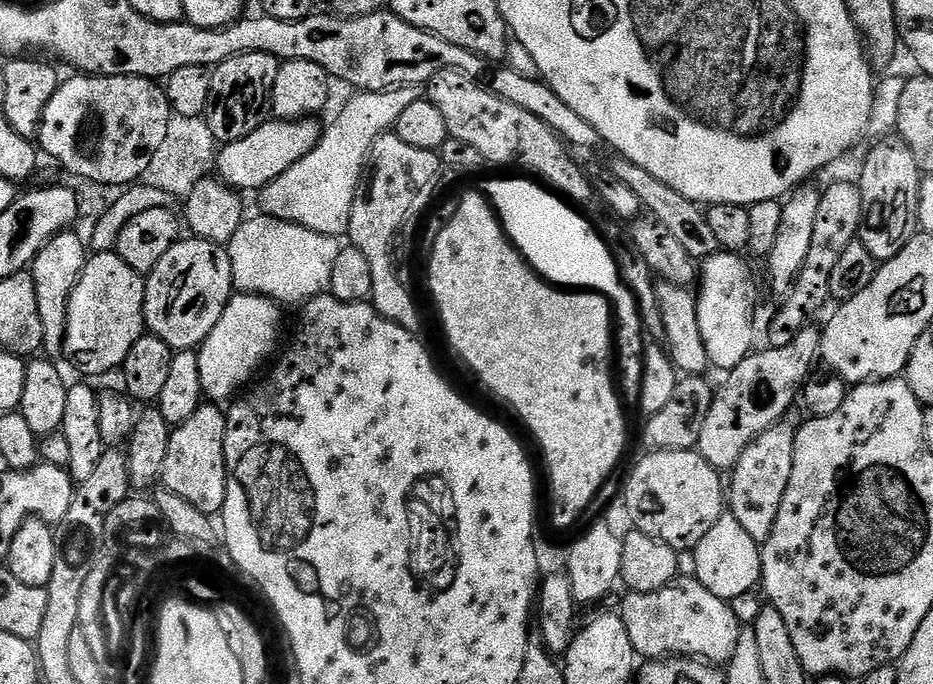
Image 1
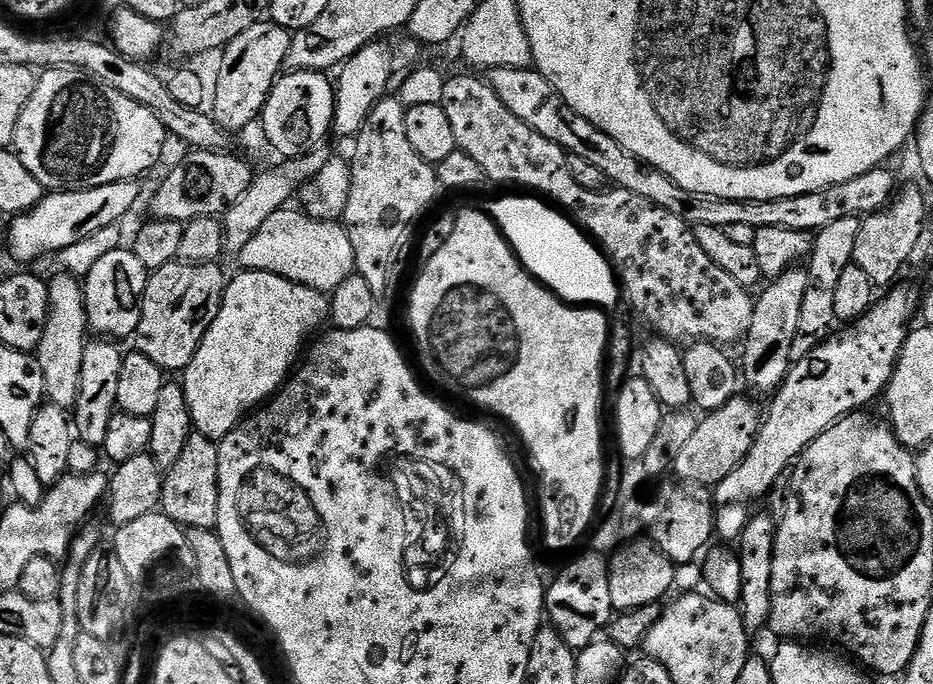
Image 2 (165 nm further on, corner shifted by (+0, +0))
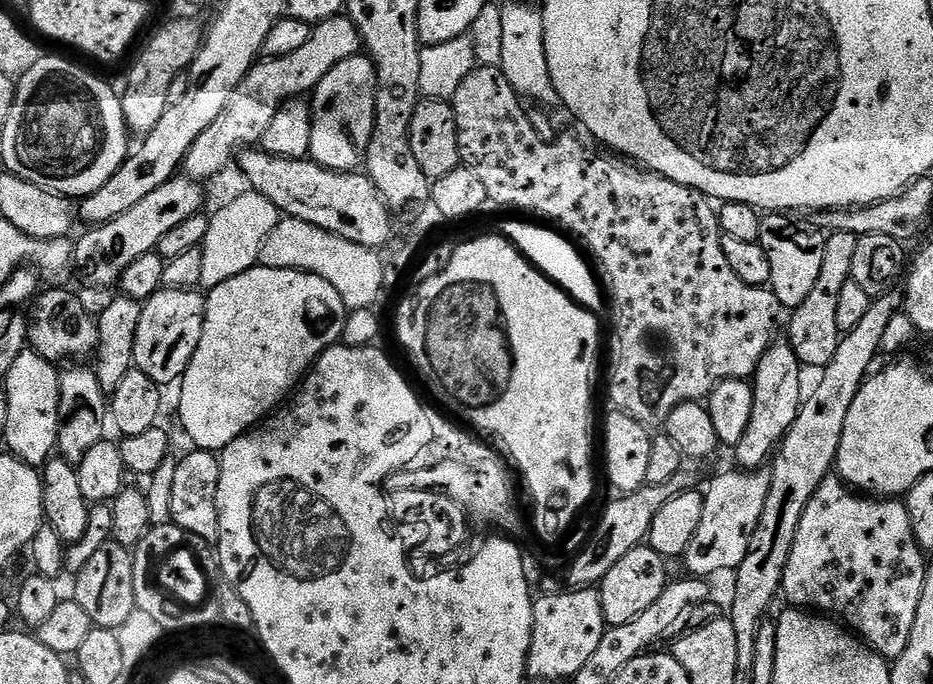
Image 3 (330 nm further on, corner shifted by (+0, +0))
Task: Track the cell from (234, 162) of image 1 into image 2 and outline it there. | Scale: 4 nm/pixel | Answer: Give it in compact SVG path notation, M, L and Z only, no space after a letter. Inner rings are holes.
M192 150L184 161L171 169L168 177L155 189L151 215L157 220L203 220L216 218L252 185L254 169L240 156L231 156L228 150Z

